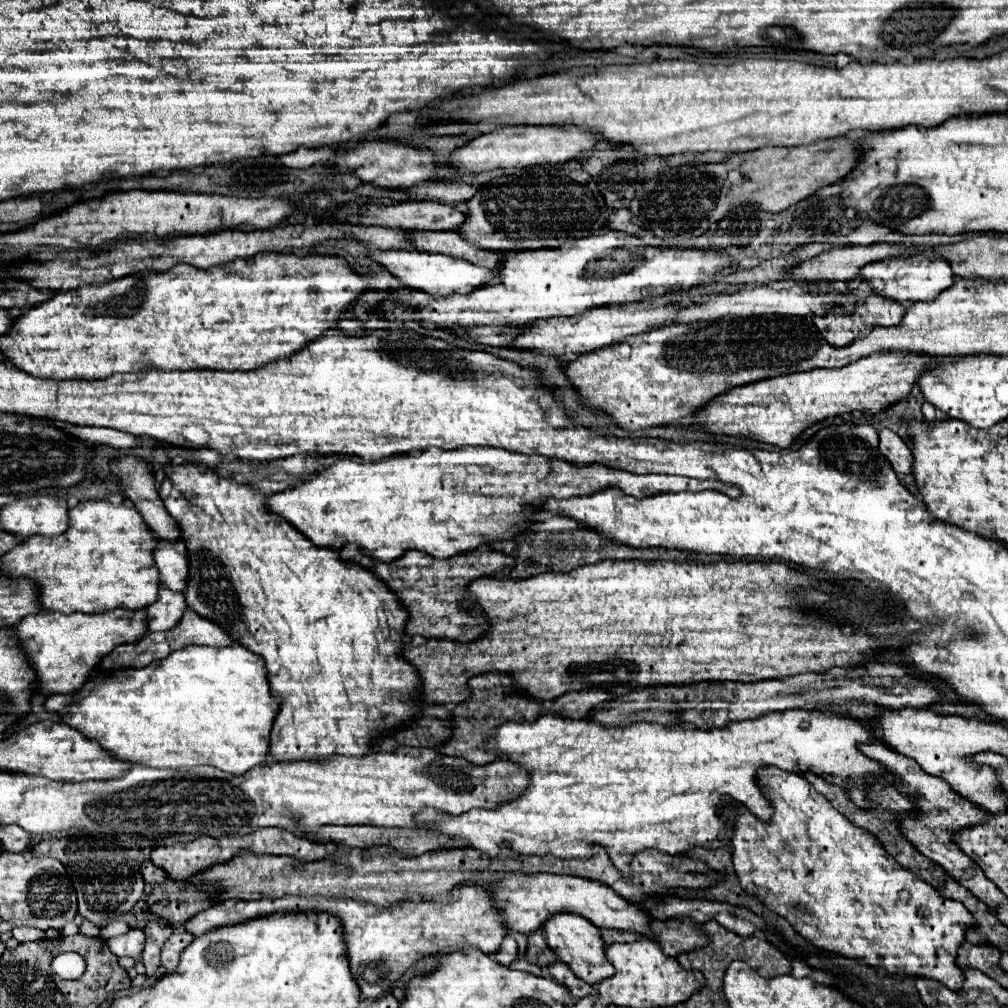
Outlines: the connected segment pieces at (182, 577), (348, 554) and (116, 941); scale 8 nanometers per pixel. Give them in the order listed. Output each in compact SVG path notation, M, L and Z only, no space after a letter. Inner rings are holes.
M156 540L156 548L152 552L154 564L160 572L160 582L170 590L186 590L188 576L188 560L186 546L182 540Z
M346 544L344 548L340 548L338 554L340 554L342 562L352 562L352 564L358 564L358 566L368 568L368 570L374 566L374 560L368 558L368 556L364 556L354 544Z
M132 928L122 936L110 938L106 944L116 956L132 956L134 960L140 960L144 950L144 932L140 928Z

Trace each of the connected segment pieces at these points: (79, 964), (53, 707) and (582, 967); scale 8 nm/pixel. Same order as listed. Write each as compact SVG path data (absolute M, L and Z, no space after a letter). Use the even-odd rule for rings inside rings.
M76 952L58 954L52 960L52 970L60 978L78 978L84 972L84 958L80 954L76 954Z
M58 694L58 696L50 696L46 702L44 702L44 708L48 710L48 712L64 712L66 710L66 706L68 706L68 696L62 696L62 694Z
M554 914L552 918L548 918L548 922L544 922L542 930L554 954L562 962L566 962L572 968L572 972L584 982L596 984L614 974L614 966L604 956L604 942L600 938L600 928L592 926L586 918L580 918L576 914Z

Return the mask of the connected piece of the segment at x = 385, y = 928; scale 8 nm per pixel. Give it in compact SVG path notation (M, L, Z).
M456 886L450 892L450 900L446 904L402 902L392 908L360 904L350 898L324 896L288 896L276 900L222 900L190 918L184 928L194 936L202 936L216 928L242 924L276 912L330 912L332 916L336 916L342 924L350 972L364 998L382 996L386 990L390 990L392 982L396 982L418 958L426 954L444 954L462 946L476 946L484 954L492 954L500 948L502 938L506 934L506 928L490 894L486 894L486 890L478 886Z

